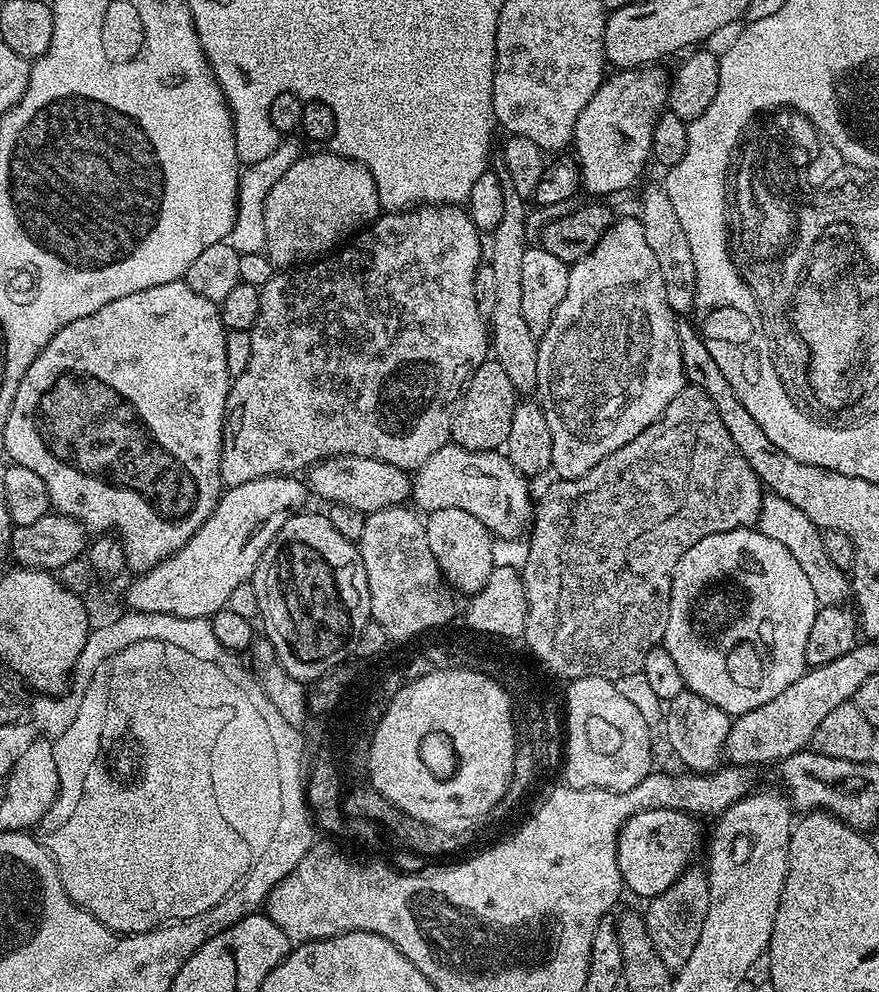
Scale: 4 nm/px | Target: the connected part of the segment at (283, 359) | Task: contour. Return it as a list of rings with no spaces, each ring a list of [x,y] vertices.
[[[425,204],[411,210],[405,210],[399,214],[381,214],[377,216],[367,228],[355,233],[355,235],[339,249],[339,252],[341,251],[340,256],[332,254],[327,258],[317,259],[307,266],[300,266],[295,270],[280,270],[273,274],[270,278],[270,282],[266,282],[266,286],[260,289],[258,322],[254,322],[254,326],[251,330],[250,362],[247,364],[246,370],[242,370],[242,374],[238,374],[233,379],[232,388],[228,391],[228,397],[226,398],[224,441],[222,442],[222,458],[220,459],[221,485],[233,488],[234,486],[242,486],[242,482],[250,482],[251,480],[266,478],[267,476],[300,474],[311,468],[313,464],[318,464],[322,460],[329,460],[331,456],[365,456],[366,458],[374,458],[382,462],[390,462],[394,466],[398,466],[405,470],[415,470],[422,467],[423,464],[427,462],[430,458],[430,454],[438,454],[438,450],[442,450],[442,446],[446,446],[450,443],[452,439],[451,422],[454,405],[460,400],[468,380],[474,372],[482,366],[484,360],[489,359],[490,356],[489,321],[478,310],[478,302],[474,298],[474,274],[480,269],[482,263],[482,257],[480,257],[480,240],[482,240],[482,233],[476,229],[474,222],[463,207],[454,204]]]

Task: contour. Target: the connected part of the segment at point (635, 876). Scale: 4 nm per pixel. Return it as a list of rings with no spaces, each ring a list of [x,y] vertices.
[[[655,808],[631,816],[622,826],[618,838],[618,870],[624,879],[625,889],[636,896],[651,898],[669,888],[695,861],[692,859],[700,848],[700,824],[697,817],[678,808]]]

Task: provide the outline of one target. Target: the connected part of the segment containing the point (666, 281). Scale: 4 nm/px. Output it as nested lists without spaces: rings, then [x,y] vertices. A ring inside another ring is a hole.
[[[659,183],[652,184],[640,200],[638,219],[642,230],[646,230],[646,243],[654,258],[658,261],[658,270],[662,270],[662,286],[666,286],[666,302],[670,302],[672,311],[677,314],[688,314],[694,309],[696,293],[696,275],[694,274],[694,253],[686,239],[686,230],[682,230],[682,221],[670,203],[670,194]]]

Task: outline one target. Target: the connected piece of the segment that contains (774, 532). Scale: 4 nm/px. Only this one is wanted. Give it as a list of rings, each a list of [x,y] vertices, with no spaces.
[[[765,495],[762,510],[758,514],[754,527],[757,532],[766,534],[766,538],[774,538],[774,542],[782,542],[782,546],[786,546],[786,551],[797,560],[798,566],[802,566],[802,570],[806,573],[806,578],[814,589],[817,605],[840,606],[849,599],[849,573],[843,568],[834,566],[834,562],[830,562],[830,557],[826,555],[822,529],[814,522],[810,522],[810,518],[806,518],[806,514],[798,510],[798,506],[786,502],[786,498]]]

